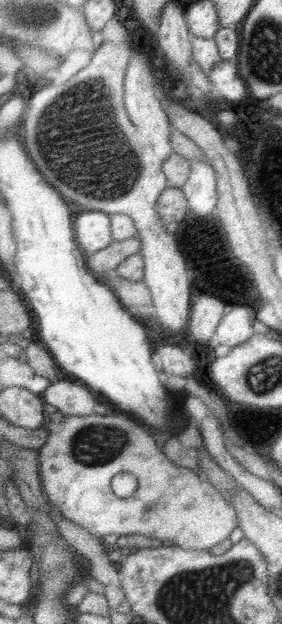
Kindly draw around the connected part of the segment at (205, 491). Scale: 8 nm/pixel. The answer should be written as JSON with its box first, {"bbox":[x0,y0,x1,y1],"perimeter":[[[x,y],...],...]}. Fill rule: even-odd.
{"bbox":[38,416,238,550],"perimeter":[[[64,416],[60,422],[46,422],[48,438],[38,450],[40,484],[48,502],[68,518],[70,522],[82,526],[94,538],[104,538],[106,534],[122,536],[150,536],[164,544],[174,544],[184,550],[210,550],[218,542],[226,540],[228,534],[238,526],[238,516],[232,504],[222,498],[222,492],[208,484],[208,480],[198,478],[194,470],[180,468],[172,464],[160,446],[156,446],[152,432],[130,420],[118,416]],[[118,472],[130,472],[138,480],[138,488],[128,498],[118,498],[110,490],[110,480]]]}

